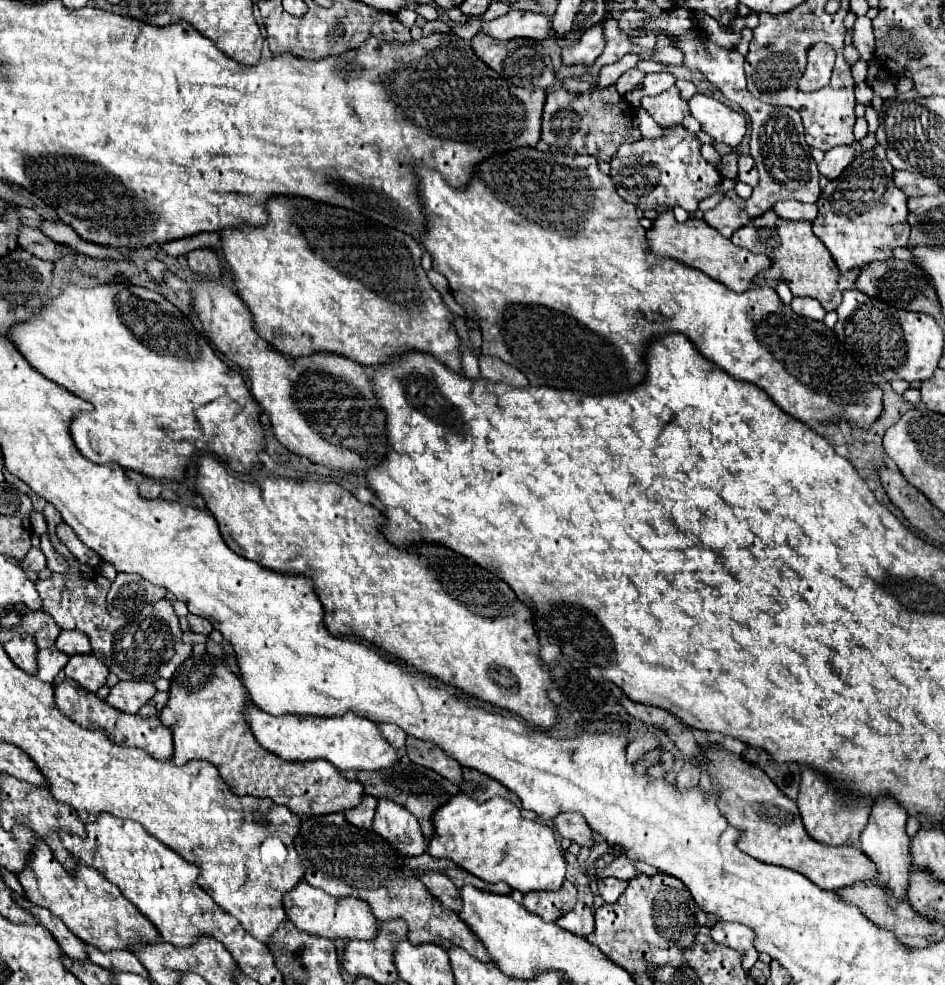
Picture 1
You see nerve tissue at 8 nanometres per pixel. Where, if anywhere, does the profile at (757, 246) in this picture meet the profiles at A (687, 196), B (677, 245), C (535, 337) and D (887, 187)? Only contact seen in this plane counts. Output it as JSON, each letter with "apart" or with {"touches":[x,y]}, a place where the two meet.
{"A":"apart","B":{"touches":[755,253]},"C":{"touches":[765,284]},"D":{"touches":[830,253]}}

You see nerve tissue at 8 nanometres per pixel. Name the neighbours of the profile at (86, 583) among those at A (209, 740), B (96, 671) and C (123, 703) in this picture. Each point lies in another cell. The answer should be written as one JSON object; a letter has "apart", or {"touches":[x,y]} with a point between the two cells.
{"A":{"touches":[179,665]},"B":{"touches":[101,661]},"C":{"touches":[137,680]}}

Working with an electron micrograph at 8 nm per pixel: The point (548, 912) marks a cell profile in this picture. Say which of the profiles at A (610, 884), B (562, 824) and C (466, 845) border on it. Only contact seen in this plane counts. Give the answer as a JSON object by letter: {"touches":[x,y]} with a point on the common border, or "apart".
{"A":"apart","B":"apart","C":{"touches":[545,889]}}

